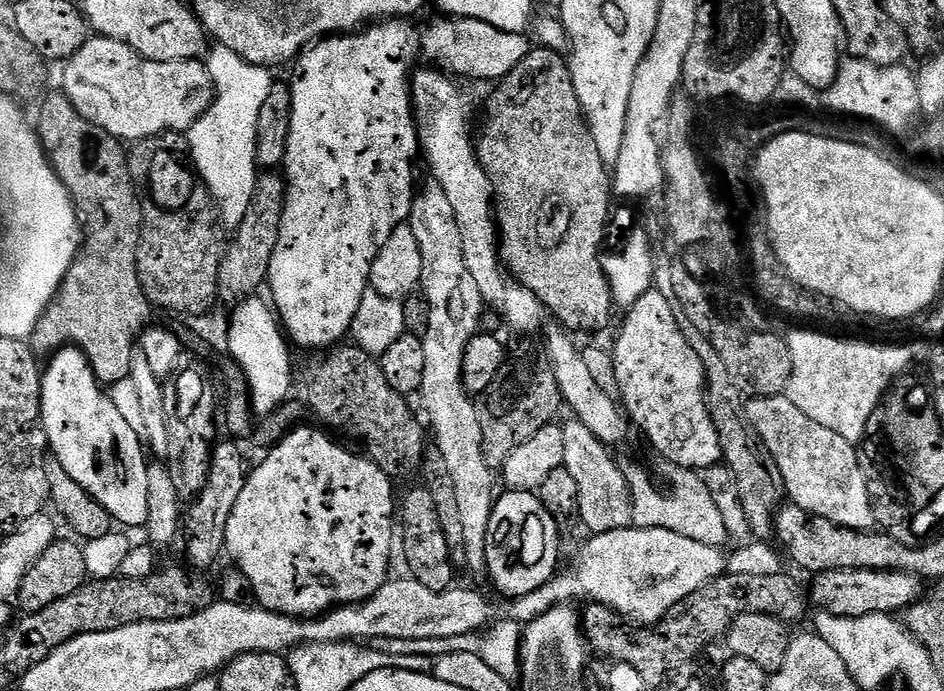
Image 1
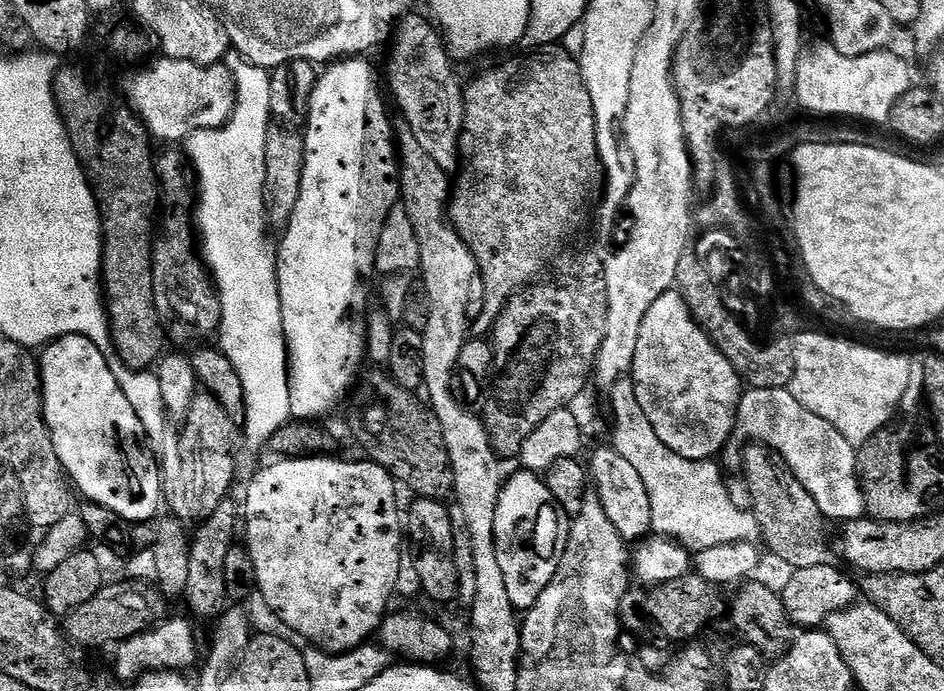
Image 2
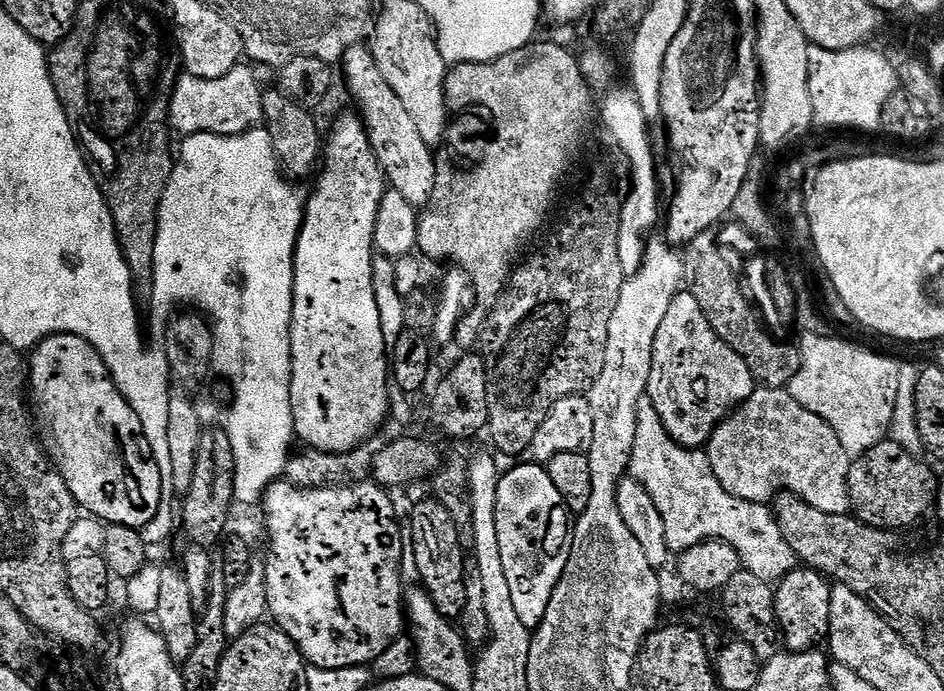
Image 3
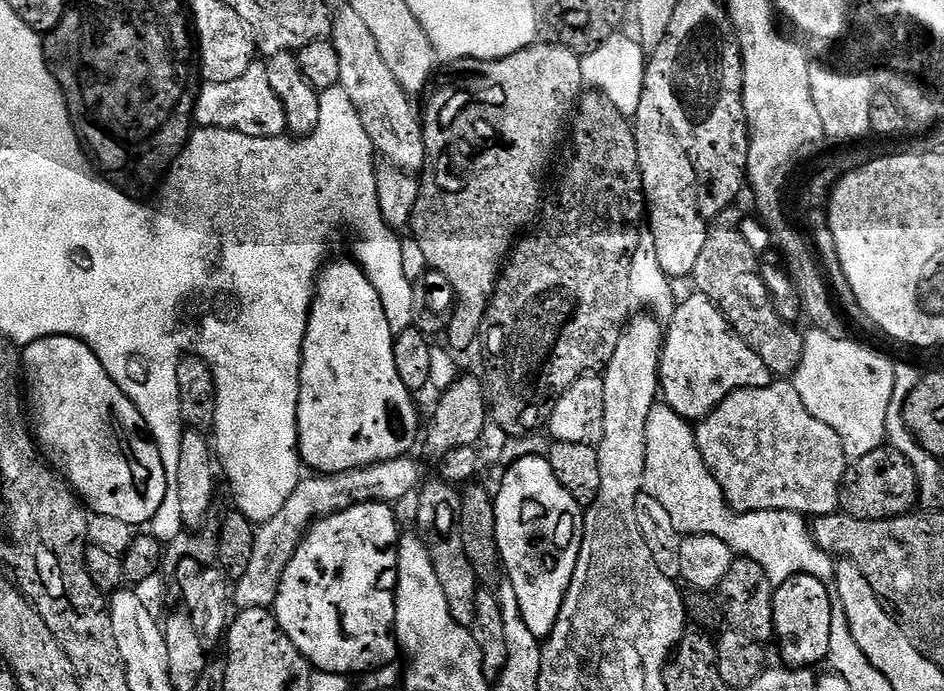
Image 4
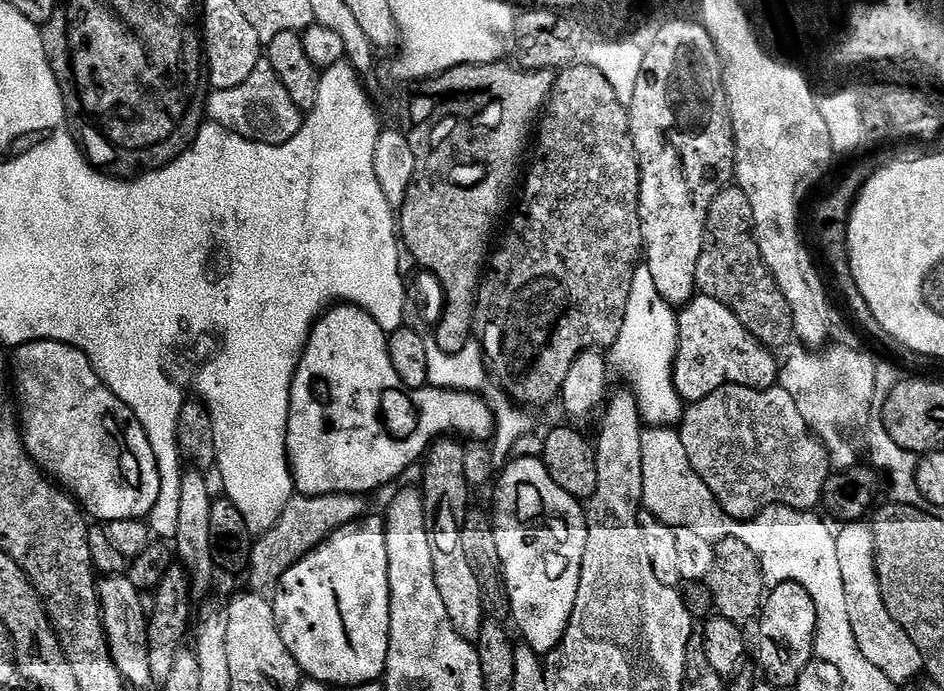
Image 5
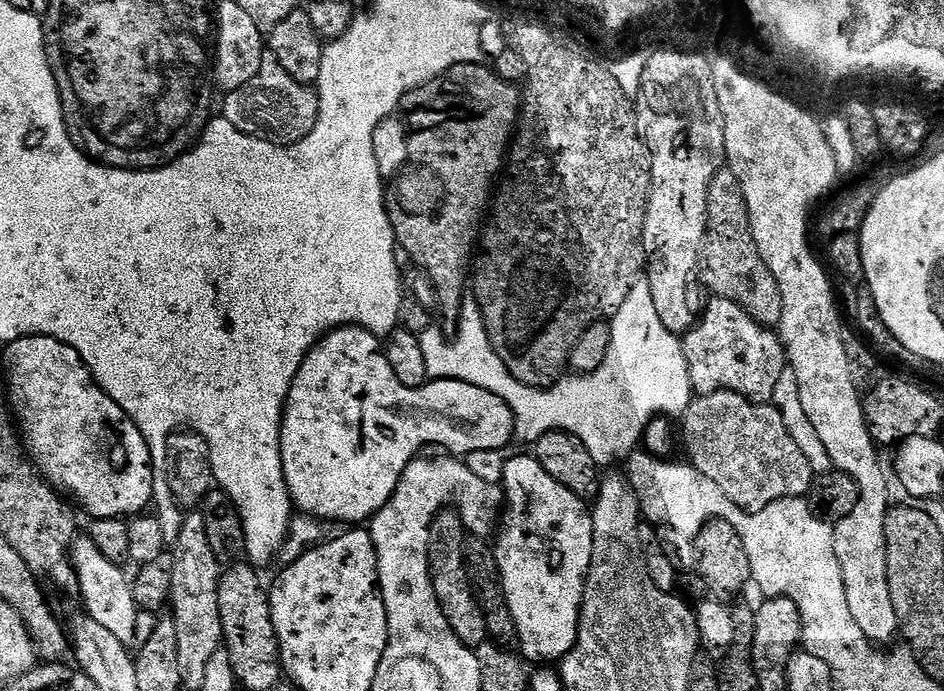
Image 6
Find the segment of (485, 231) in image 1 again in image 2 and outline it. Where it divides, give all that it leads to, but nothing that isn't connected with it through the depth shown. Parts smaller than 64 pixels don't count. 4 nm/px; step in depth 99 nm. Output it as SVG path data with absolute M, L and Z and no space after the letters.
M415 14L404 17L391 41L388 84L396 95L397 106L404 111L404 122L412 129L414 138L418 138L418 146L422 146L422 150L426 150L426 154L430 154L430 158L434 158L434 162L438 162L444 172L452 174L461 163L460 134L464 130L464 93L462 84L456 81L456 72L452 69L453 57L441 33L433 25L432 28Z

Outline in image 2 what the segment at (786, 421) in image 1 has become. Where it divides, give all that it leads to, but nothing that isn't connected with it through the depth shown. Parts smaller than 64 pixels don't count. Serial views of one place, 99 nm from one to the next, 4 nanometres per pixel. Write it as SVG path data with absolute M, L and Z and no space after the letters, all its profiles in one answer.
M752 388L745 391L740 397L740 410L738 413L738 432L745 436L745 441L759 442L772 449L775 455L787 464L789 470L806 486L810 498L818 502L818 510L829 521L840 520L847 522L861 519L865 515L864 489L860 486L860 473L858 471L858 452L826 418L818 418L788 388Z

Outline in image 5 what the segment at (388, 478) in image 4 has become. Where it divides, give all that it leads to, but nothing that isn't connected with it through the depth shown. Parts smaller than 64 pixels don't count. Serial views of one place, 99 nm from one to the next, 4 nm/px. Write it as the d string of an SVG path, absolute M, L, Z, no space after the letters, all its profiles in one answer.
M293 495L278 522L253 541L246 569L249 589L261 594L275 589L290 566L312 552L338 529L361 519L366 512L364 502L363 497L356 495Z

